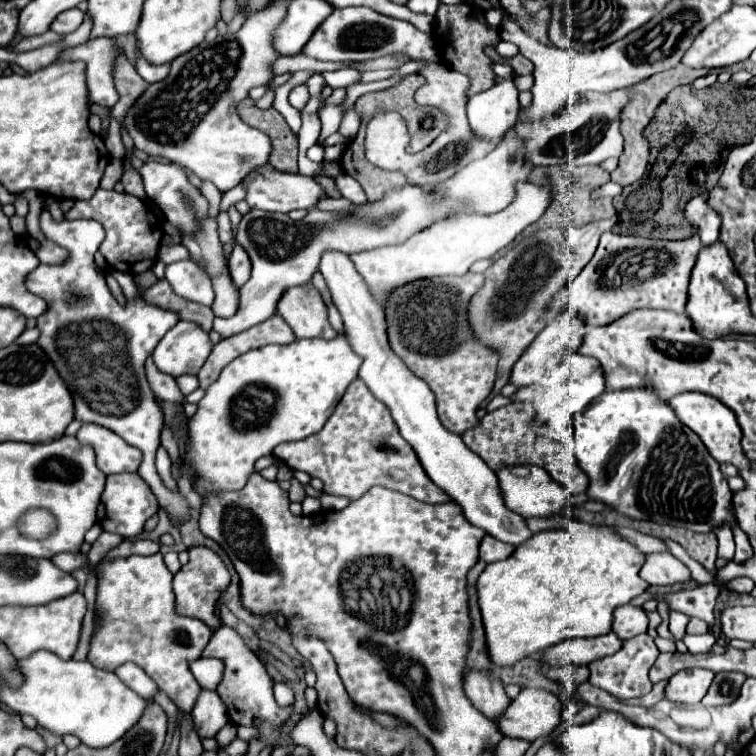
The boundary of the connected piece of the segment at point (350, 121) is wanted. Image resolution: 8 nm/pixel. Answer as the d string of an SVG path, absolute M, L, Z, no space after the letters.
M349 108L349 110L343 112L343 120L341 120L341 126L339 126L339 134L345 136L347 140L351 140L357 134L359 124L361 124L359 112L355 112L355 108Z

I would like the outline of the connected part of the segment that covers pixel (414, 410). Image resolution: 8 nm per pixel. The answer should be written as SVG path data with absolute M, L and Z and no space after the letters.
M325 252L319 270L331 290L333 304L337 306L343 318L345 336L351 348L363 358L359 378L367 384L375 398L379 398L391 410L391 416L399 426L401 436L417 452L417 458L421 460L421 466L425 468L427 476L441 490L445 490L451 496L451 500L461 504L465 518L473 526L483 528L487 534L501 542L513 546L523 544L533 532L527 528L523 516L505 508L495 472L463 444L461 436L451 434L443 428L443 424L437 418L435 394L431 392L431 388L427 388L427 384L419 380L403 364L403 360L389 348L383 308L373 300L363 276L359 276L359 272L355 270L355 264L351 264L349 256L343 252Z

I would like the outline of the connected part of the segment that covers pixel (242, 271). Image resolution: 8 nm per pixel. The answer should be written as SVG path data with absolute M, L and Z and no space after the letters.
M235 244L235 250L233 250L233 254L231 254L229 270L231 270L233 282L235 282L239 288L251 278L251 260L249 260L245 248L239 246L239 244Z

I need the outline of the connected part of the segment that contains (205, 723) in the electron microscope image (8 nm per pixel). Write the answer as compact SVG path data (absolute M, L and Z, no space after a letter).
M203 688L193 710L191 710L195 728L201 738L213 738L227 722L227 706L219 698L217 690L207 690Z

